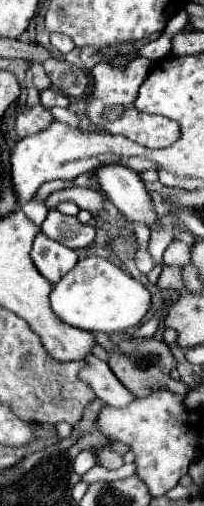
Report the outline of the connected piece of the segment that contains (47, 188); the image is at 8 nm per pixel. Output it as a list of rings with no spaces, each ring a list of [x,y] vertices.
[[[54,180],[43,184],[37,191],[36,197],[45,200],[50,194],[57,190],[73,187],[73,181]]]

